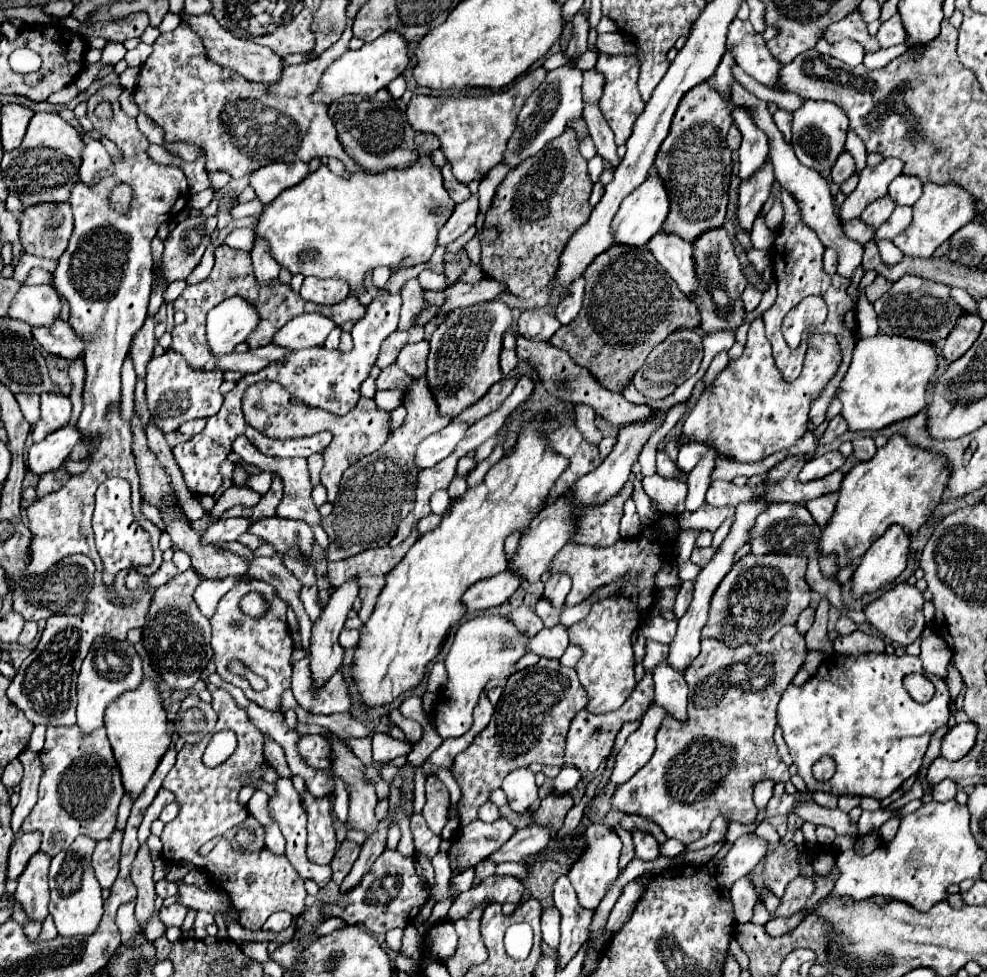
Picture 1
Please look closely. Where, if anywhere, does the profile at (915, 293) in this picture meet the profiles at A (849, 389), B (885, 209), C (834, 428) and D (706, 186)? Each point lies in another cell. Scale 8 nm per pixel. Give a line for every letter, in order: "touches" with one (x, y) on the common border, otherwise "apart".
A: touches (910, 336)
B: apart
C: apart
D: apart

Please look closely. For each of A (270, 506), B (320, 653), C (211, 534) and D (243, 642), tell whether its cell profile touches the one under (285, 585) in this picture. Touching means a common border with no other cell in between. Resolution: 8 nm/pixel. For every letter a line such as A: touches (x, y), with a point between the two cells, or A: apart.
A: apart
B: touches (310, 638)
C: touches (225, 542)
D: touches (274, 589)

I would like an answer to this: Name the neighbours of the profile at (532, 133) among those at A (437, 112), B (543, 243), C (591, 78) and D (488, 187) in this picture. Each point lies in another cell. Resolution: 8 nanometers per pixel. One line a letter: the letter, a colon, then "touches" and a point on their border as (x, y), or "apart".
A: touches (519, 113)
B: touches (541, 147)
C: touches (581, 87)
D: touches (508, 164)

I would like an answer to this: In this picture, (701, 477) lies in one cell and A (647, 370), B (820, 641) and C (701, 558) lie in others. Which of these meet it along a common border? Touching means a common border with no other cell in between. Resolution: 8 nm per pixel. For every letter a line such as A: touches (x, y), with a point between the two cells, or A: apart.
A: apart
B: apart
C: apart

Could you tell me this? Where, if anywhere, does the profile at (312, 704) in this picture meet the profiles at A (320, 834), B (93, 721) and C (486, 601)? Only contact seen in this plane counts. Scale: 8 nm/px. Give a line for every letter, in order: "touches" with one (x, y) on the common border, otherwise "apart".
A: apart
B: apart
C: apart

